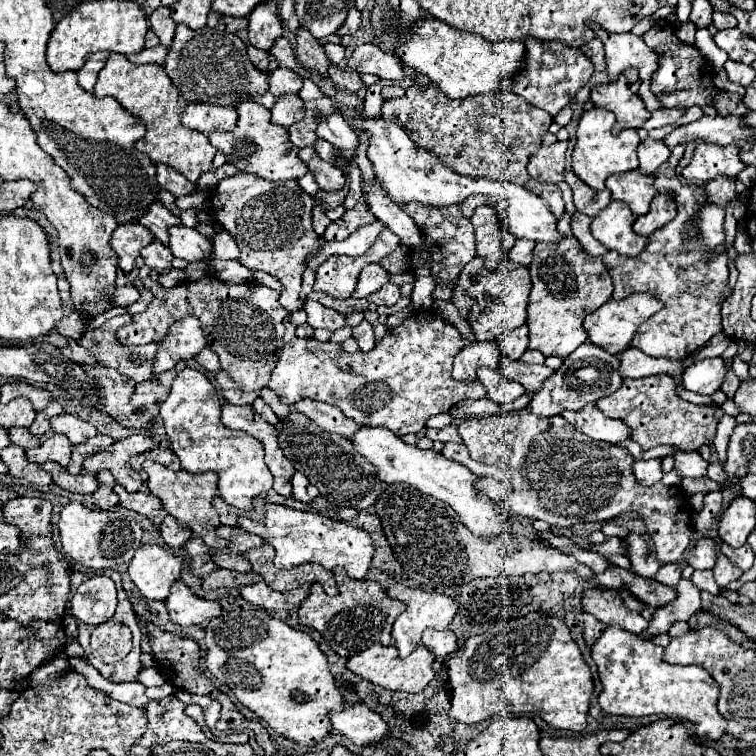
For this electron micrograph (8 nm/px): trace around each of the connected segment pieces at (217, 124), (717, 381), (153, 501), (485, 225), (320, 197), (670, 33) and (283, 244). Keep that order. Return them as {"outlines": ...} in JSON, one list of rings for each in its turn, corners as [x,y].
{"outlines":[[[[188,103],[182,113],[182,125],[194,131],[230,131],[236,125],[236,107],[218,107],[210,103]]],[[[712,357],[696,361],[692,367],[688,367],[682,375],[682,383],[688,391],[700,395],[712,395],[722,387],[724,375],[726,375],[726,365],[722,357]]],[[[114,485],[114,493],[120,497],[120,505],[124,505],[130,511],[136,511],[144,517],[156,517],[162,509],[162,503],[158,497],[150,495],[150,493],[128,493],[122,485]]],[[[476,207],[470,221],[476,231],[476,249],[482,259],[496,263],[502,248],[508,252],[514,246],[516,237],[510,233],[508,225],[502,225],[502,217],[498,217],[494,207]]],[[[344,185],[340,191],[322,191],[320,189],[314,199],[316,199],[316,203],[324,205],[324,211],[330,211],[330,209],[336,209],[338,205],[344,203],[346,193],[348,193],[348,185]]],[[[664,19],[664,21],[656,21],[656,25],[644,33],[644,41],[650,49],[654,49],[658,53],[658,63],[660,67],[652,73],[652,93],[658,97],[658,101],[662,103],[662,107],[682,107],[682,109],[688,109],[692,105],[698,105],[698,107],[706,107],[706,105],[712,105],[722,117],[726,115],[738,115],[738,117],[744,117],[748,115],[748,107],[742,103],[742,97],[736,95],[736,93],[724,93],[724,91],[718,91],[712,83],[712,67],[710,63],[702,57],[702,53],[694,47],[694,45],[688,45],[684,41],[680,41],[674,33],[674,25]]],[[[250,173],[222,179],[212,195],[212,217],[236,239],[242,265],[252,271],[270,273],[282,283],[280,305],[288,313],[304,309],[300,281],[306,259],[322,247],[320,237],[312,229],[312,207],[314,199],[296,181],[274,183]]]]}

